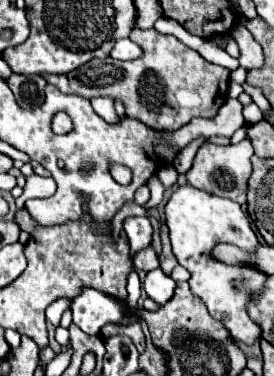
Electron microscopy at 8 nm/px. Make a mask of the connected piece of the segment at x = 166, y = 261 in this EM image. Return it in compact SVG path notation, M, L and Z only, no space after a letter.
M161 223L161 241L163 241L163 251L161 251L161 255L159 255L159 259L161 259L161 269L169 275L169 273L173 271L173 267L177 265L177 259L175 259L175 255L173 255L173 251L171 251L169 231L167 231L167 225L165 225L165 223Z

